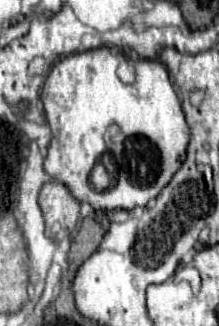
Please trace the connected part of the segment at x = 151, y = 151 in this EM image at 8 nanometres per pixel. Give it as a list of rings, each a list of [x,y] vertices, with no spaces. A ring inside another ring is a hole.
[[[112,48],[70,54],[54,64],[40,94],[46,120],[52,132],[48,154],[44,158],[44,170],[52,178],[62,182],[74,194],[76,200],[88,202],[94,210],[118,210],[118,208],[132,210],[136,206],[146,206],[172,180],[172,176],[176,174],[186,156],[186,146],[190,140],[184,112],[170,82],[170,76],[166,72],[166,66],[152,60],[134,60],[132,66],[136,70],[136,80],[132,84],[122,84],[116,74],[118,64],[122,60],[124,56]],[[112,124],[118,126],[118,132],[112,136],[110,142],[106,142],[104,134],[106,128]],[[106,156],[112,158],[112,168],[108,168],[112,184],[106,190],[98,192],[90,182],[90,174],[94,164]]]

